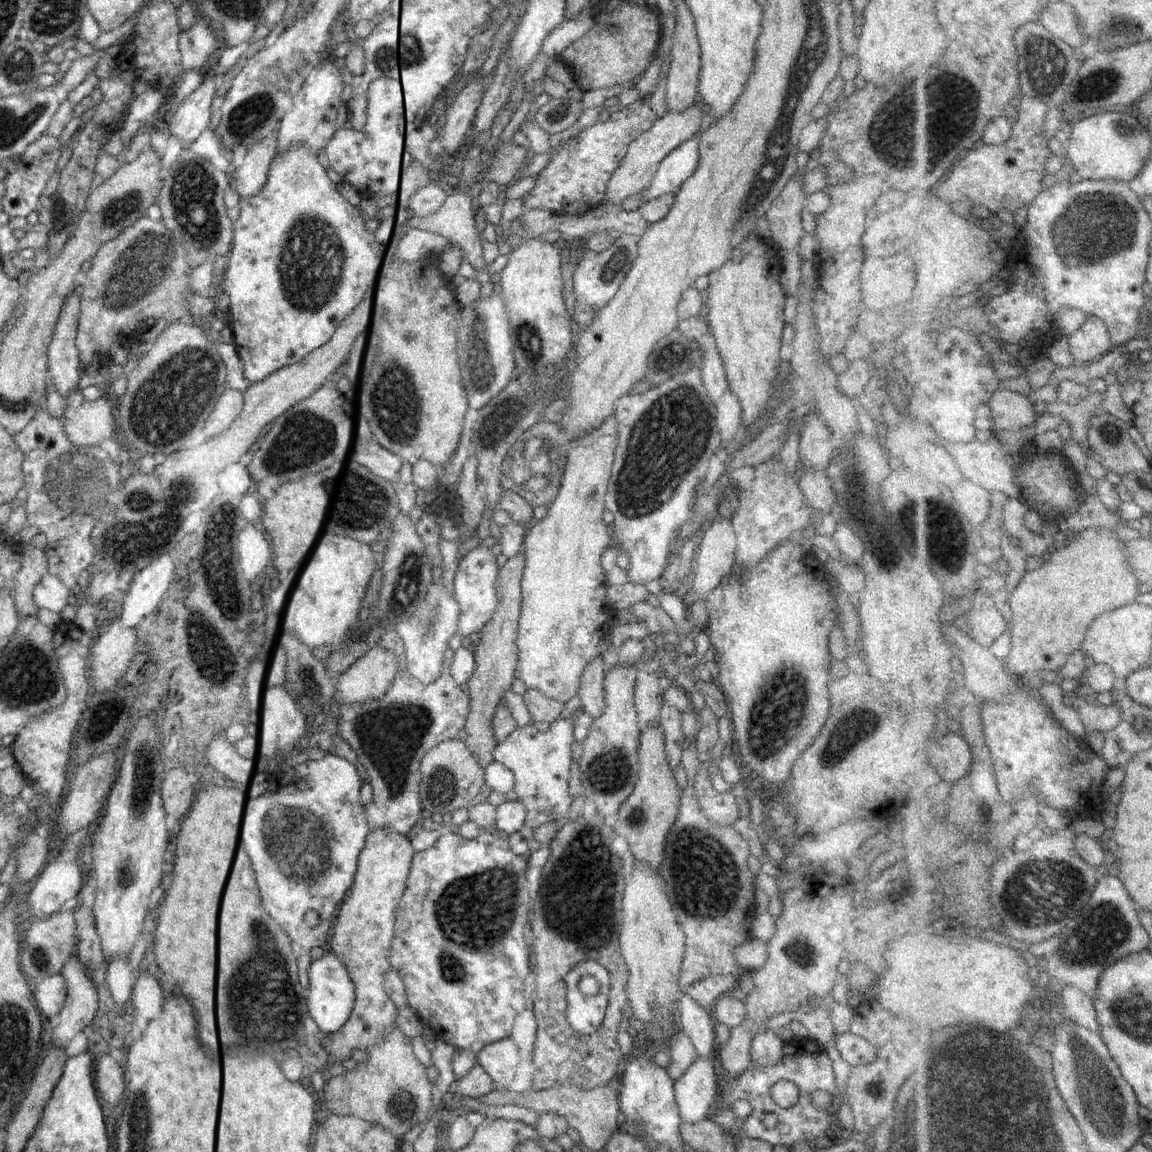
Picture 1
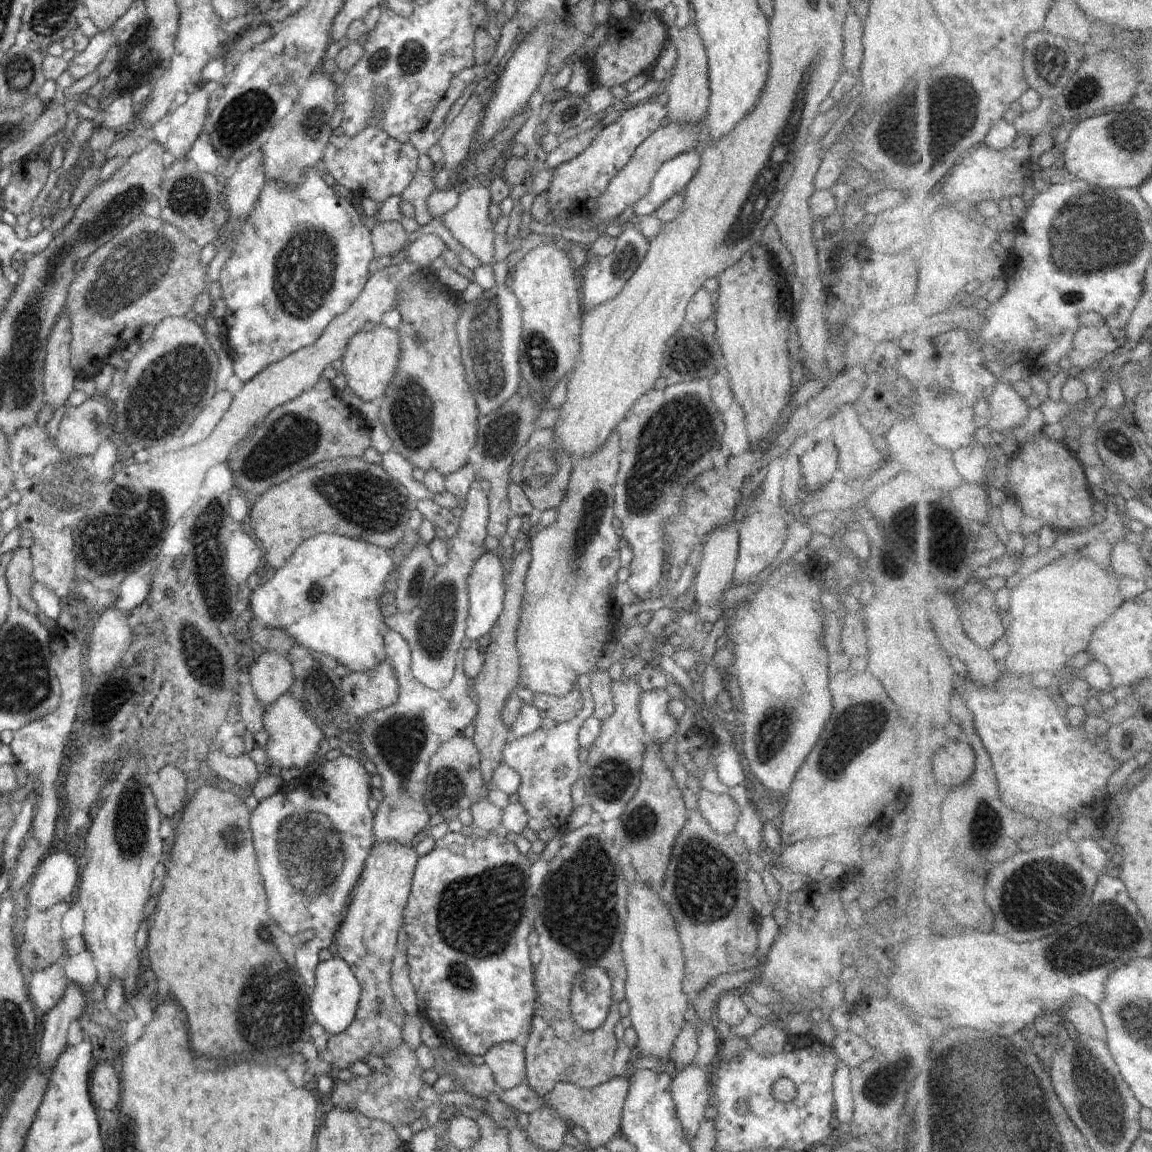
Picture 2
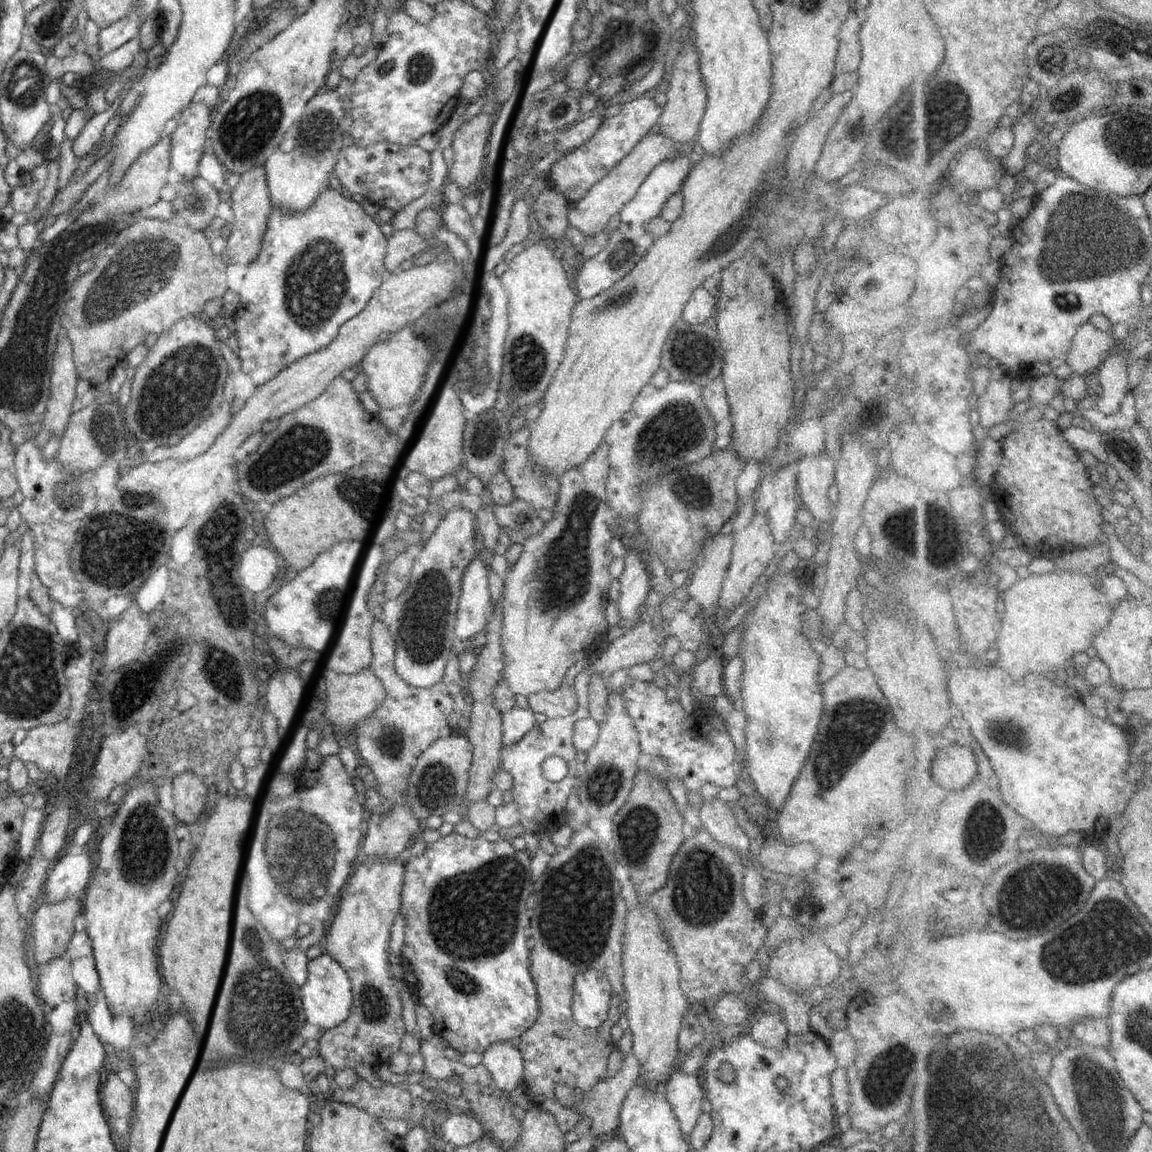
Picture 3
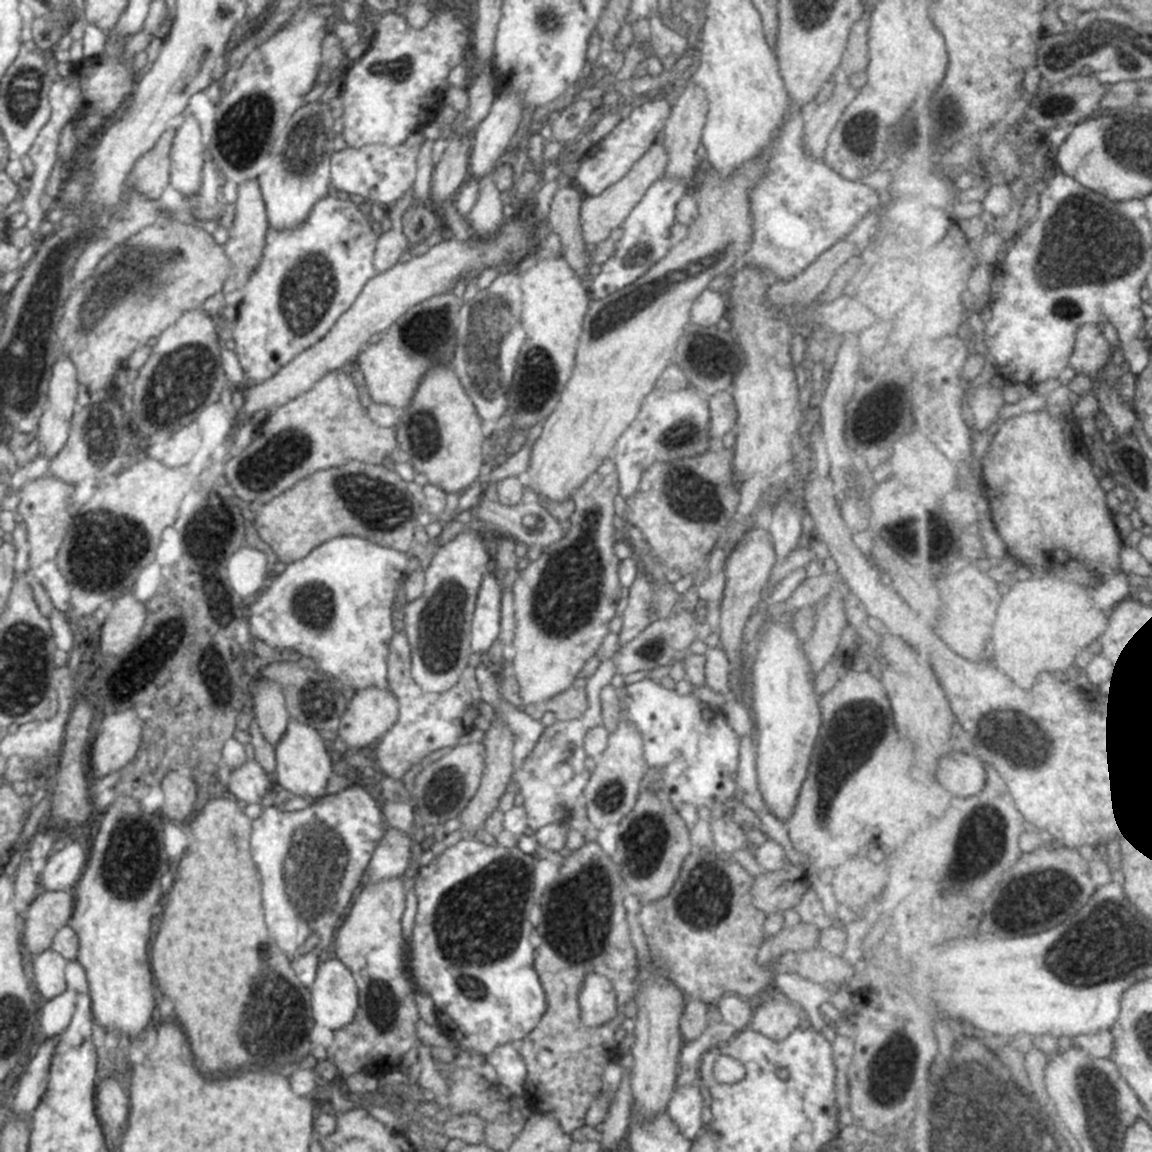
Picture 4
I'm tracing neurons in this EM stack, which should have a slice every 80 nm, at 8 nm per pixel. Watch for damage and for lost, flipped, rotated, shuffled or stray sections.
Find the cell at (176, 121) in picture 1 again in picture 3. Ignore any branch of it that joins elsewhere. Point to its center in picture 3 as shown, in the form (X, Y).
(188, 140)

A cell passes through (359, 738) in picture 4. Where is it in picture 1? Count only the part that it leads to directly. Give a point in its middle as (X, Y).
(369, 679)

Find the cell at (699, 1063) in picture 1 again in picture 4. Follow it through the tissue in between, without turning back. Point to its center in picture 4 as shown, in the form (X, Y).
(685, 1107)

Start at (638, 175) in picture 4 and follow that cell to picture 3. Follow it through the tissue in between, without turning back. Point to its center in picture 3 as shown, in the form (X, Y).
(601, 206)

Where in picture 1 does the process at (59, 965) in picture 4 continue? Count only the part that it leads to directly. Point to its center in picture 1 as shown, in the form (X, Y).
(50, 996)

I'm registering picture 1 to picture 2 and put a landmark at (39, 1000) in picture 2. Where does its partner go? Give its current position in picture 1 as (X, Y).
(45, 1001)

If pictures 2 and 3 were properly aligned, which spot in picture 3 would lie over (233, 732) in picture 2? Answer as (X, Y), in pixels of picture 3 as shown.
(251, 738)

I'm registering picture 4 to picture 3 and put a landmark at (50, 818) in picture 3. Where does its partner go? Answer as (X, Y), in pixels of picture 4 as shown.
(40, 814)

